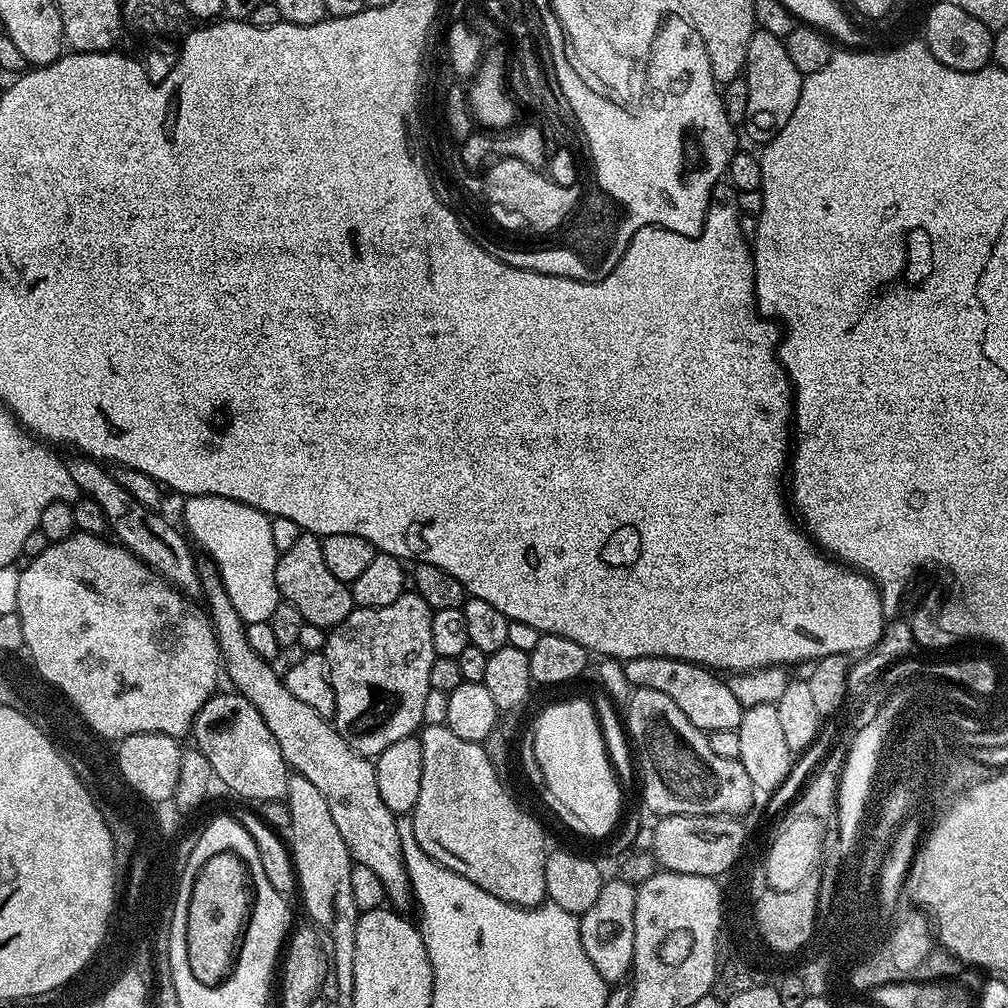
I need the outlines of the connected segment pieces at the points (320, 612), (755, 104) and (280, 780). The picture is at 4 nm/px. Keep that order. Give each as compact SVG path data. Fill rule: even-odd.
M302 534L290 550L279 553L276 562L276 581L282 600L298 608L304 623L313 624L325 630L331 630L341 624L352 612L352 590L344 584L326 566L322 558L321 537Z
M757 30L748 43L742 78L750 90L750 102L746 102L742 132L757 146L769 144L778 134L778 130L786 126L790 114L794 114L794 106L798 106L798 94L802 94L804 77L801 76L798 66L794 66L790 54L786 54L783 39Z
M217 691L198 710L190 733L191 739L196 739L195 747L210 758L213 777L221 779L228 792L237 792L242 799L254 802L283 801L288 795L290 769L274 734L270 734L270 726L262 722L262 714L245 696L227 691Z

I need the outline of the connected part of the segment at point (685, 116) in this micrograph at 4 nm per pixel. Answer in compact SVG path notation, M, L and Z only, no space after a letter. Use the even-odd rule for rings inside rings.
M687 18L669 19L666 30L662 32L660 42L656 44L655 56L652 56L651 75L649 78L649 100L645 100L639 115L630 118L624 111L605 103L600 96L593 95L581 84L578 70L572 63L563 65L557 80L564 97L569 99L582 121L583 139L590 142L590 163L600 172L600 179L605 189L615 193L620 200L632 208L632 220L624 232L620 232L620 241L616 243L613 256L608 256L606 271L614 270L621 254L632 240L632 236L647 224L669 228L683 236L700 236L704 229L704 220L708 217L708 203L712 201L712 191L728 171L732 155L738 151L736 144L737 129L726 118L724 97L718 91L714 74L710 70L710 58L702 42L702 34L694 30Z

